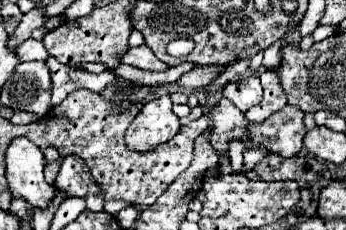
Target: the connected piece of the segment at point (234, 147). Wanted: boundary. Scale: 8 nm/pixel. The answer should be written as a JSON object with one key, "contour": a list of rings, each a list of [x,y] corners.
{"contour":[[[232,140],[230,142],[230,148],[228,148],[228,156],[232,160],[232,170],[234,172],[240,172],[244,162],[242,162],[242,152],[244,152],[244,144],[240,140]]]}

